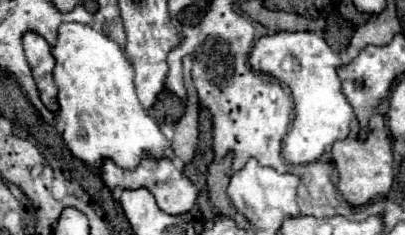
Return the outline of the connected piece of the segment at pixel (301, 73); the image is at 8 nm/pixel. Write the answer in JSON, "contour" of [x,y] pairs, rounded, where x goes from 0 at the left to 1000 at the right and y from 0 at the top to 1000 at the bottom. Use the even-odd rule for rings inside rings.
{"contour":[[[684,136],[669,153],[644,153],[620,213],[615,264],[625,298],[689,332],[723,391],[733,494],[699,604],[699,664],[709,689],[778,689],[807,621],[857,587],[872,468],[842,383],[842,340],[832,332],[842,247],[807,196],[793,153],[778,136]]]}

